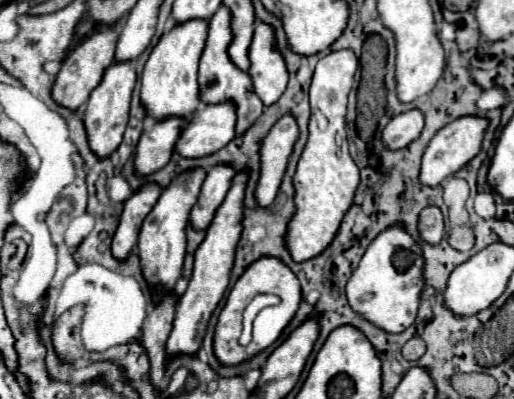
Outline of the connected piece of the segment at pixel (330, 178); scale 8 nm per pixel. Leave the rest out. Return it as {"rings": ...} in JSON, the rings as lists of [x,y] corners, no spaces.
{"rings":[[[333,51],[319,59],[313,81],[309,85],[309,139],[299,157],[293,187],[295,187],[295,213],[287,225],[285,247],[289,249],[295,263],[303,263],[317,257],[335,237],[343,215],[353,203],[355,189],[359,185],[359,169],[349,155],[345,113],[347,97],[353,87],[353,75],[359,67],[359,59],[353,51]]]}

